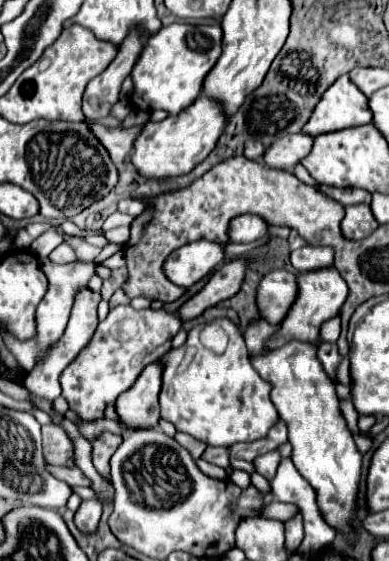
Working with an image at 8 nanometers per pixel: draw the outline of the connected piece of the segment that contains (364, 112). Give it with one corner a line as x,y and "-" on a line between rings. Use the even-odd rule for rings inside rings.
343,75
323,93
311,119
303,125
303,133
317,137
371,123
371,117
373,113
367,105
367,97
351,83
349,75

